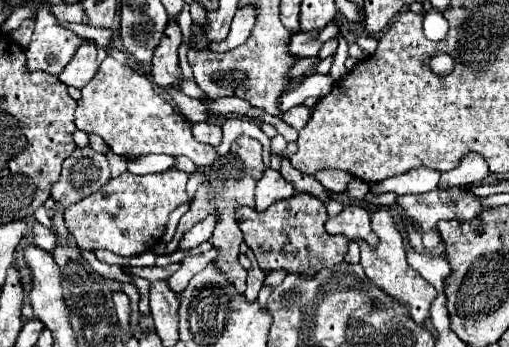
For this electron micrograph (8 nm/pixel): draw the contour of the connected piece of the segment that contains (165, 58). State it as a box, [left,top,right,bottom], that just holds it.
[151,20,181,88]

